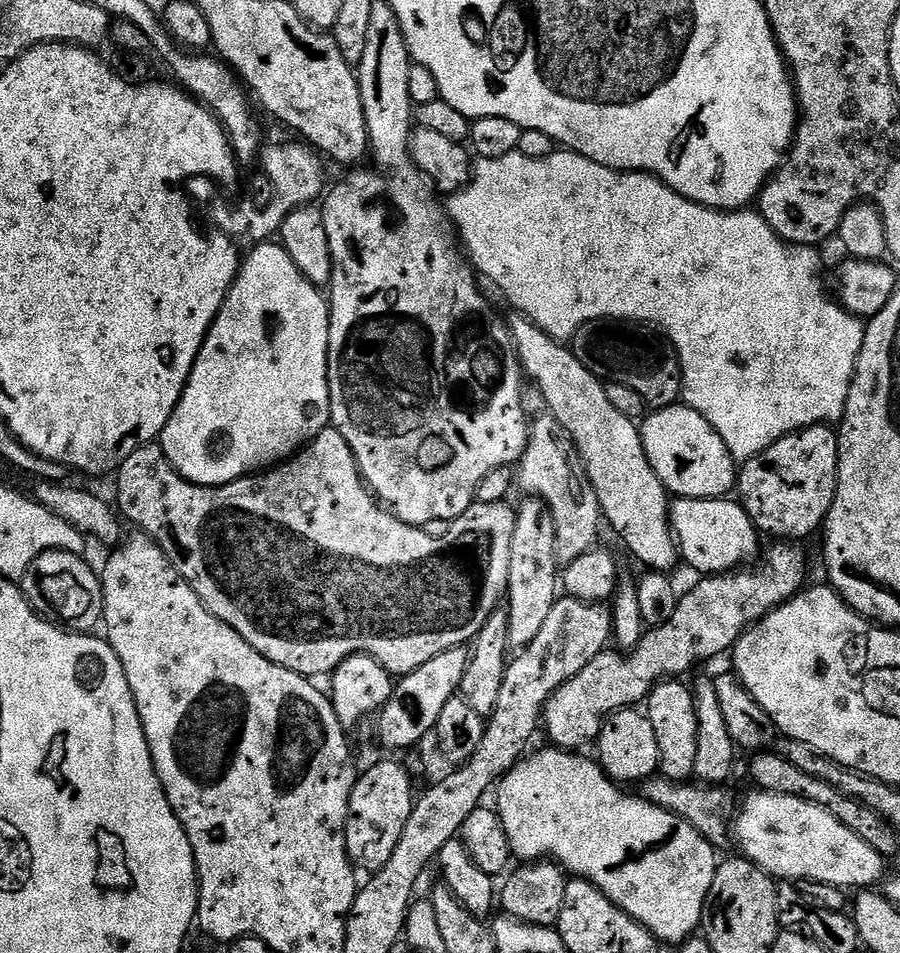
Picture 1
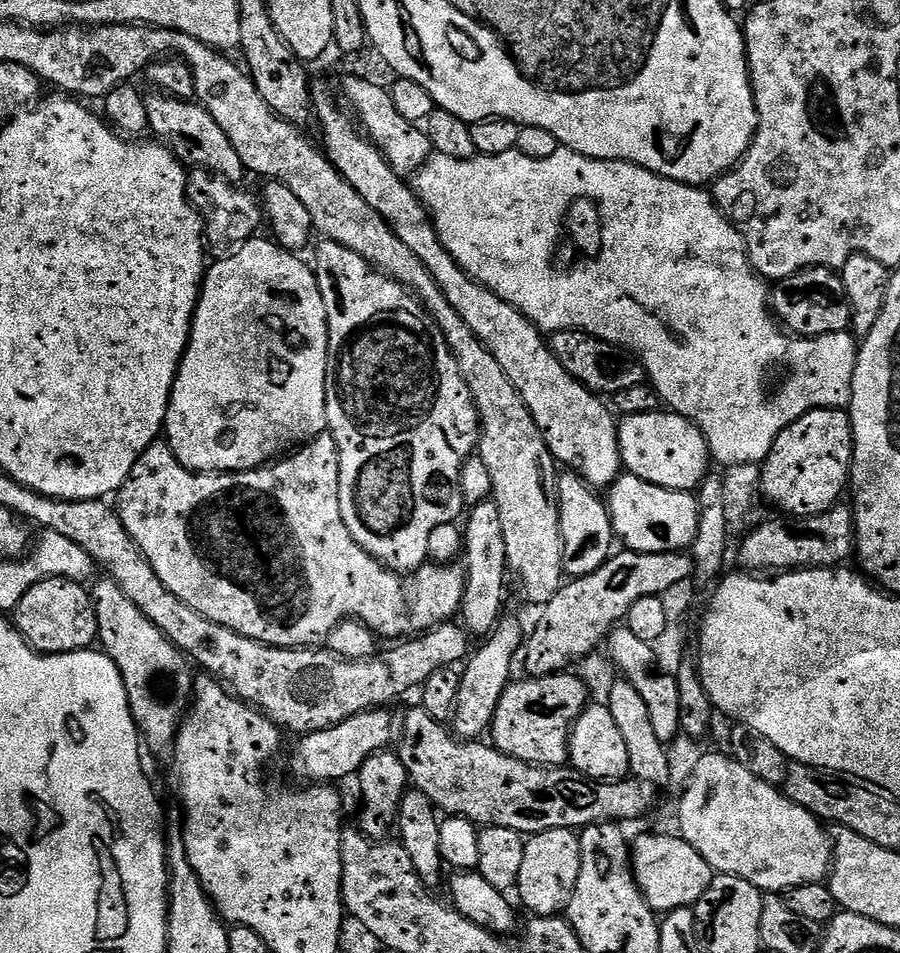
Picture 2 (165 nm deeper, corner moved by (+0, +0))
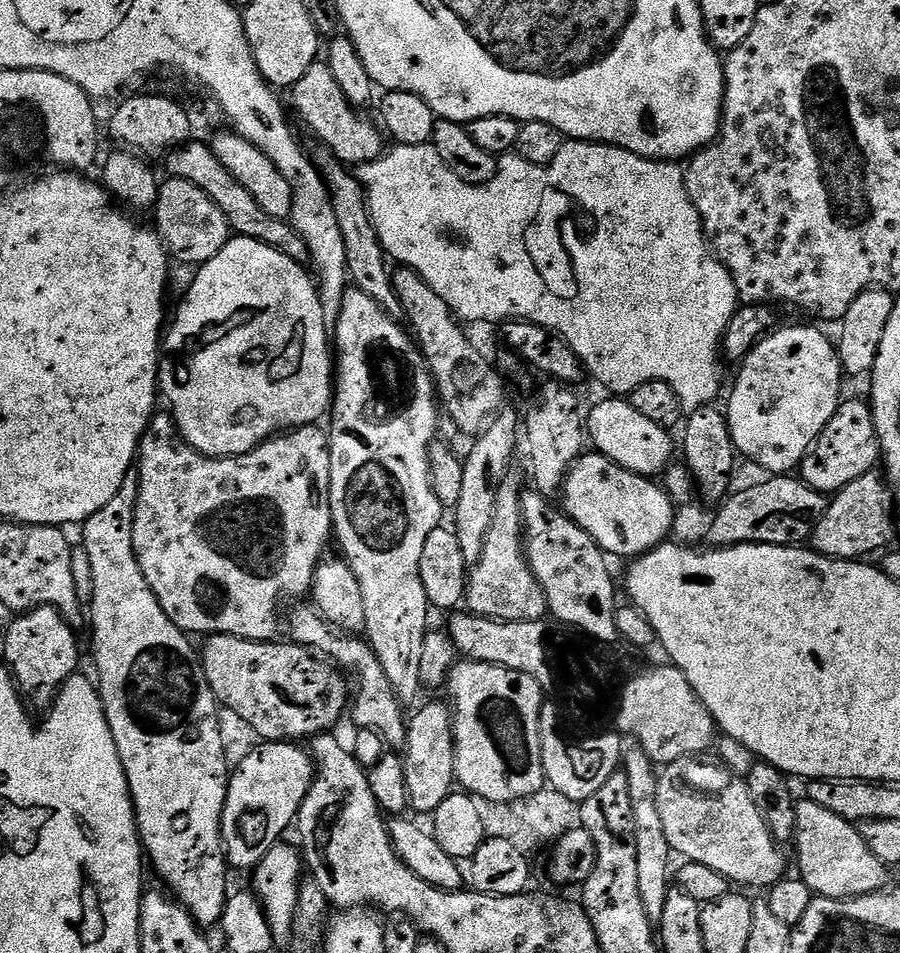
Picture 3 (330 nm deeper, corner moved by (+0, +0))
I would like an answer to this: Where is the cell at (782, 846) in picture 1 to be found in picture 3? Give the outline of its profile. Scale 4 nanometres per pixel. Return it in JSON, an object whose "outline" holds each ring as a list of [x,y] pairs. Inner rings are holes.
{"outline":[[[689,758],[675,760],[659,773],[658,815],[662,817],[662,827],[666,829],[666,842],[670,842],[673,853],[685,861],[710,866],[718,870],[733,885],[749,884],[752,888],[767,889],[779,880],[785,879],[785,849],[770,834],[754,798],[750,798],[748,781],[743,775],[735,776],[720,764],[703,764],[703,759]]]}

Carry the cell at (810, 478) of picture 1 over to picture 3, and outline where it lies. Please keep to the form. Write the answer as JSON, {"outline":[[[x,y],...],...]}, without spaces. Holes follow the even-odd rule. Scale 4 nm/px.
{"outline":[[[845,399],[838,406],[834,418],[830,418],[830,422],[816,439],[814,451],[804,459],[798,472],[804,483],[814,490],[835,494],[850,486],[854,478],[862,478],[862,474],[873,471],[881,460],[880,439],[876,433],[869,401]]]}

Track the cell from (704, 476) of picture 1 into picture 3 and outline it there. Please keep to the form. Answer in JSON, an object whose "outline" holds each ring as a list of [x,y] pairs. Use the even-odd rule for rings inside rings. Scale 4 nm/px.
{"outline":[[[608,398],[612,400],[604,400],[601,404],[596,404],[592,408],[592,413],[586,416],[586,432],[590,437],[592,444],[597,453],[606,458],[610,458],[618,466],[622,466],[627,472],[637,472],[639,476],[647,476],[656,478],[661,475],[673,463],[672,457],[672,436],[665,425],[658,422],[650,422],[650,418],[642,418],[642,414],[638,414],[638,410],[634,410],[634,406],[629,404],[624,398]]]}

